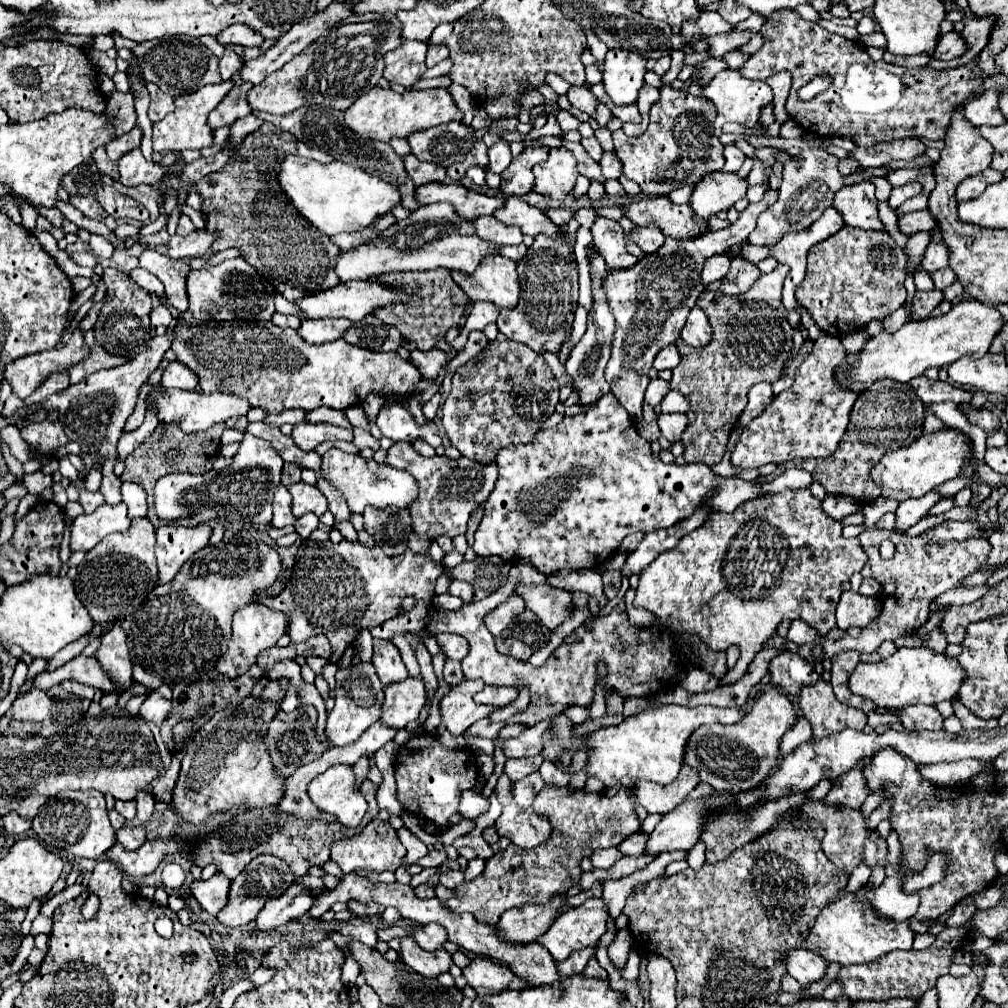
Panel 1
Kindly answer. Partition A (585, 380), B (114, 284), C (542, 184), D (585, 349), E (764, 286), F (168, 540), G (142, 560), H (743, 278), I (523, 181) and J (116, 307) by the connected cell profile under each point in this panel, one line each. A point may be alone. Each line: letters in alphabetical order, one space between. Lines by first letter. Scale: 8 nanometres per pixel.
A D
B J
C
E
F
G
H
I

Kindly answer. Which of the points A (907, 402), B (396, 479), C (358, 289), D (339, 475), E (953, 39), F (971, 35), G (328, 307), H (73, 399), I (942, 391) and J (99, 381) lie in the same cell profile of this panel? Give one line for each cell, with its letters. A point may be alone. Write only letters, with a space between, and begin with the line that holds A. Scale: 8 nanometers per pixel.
A
B D
C G
E
F
H J
I

